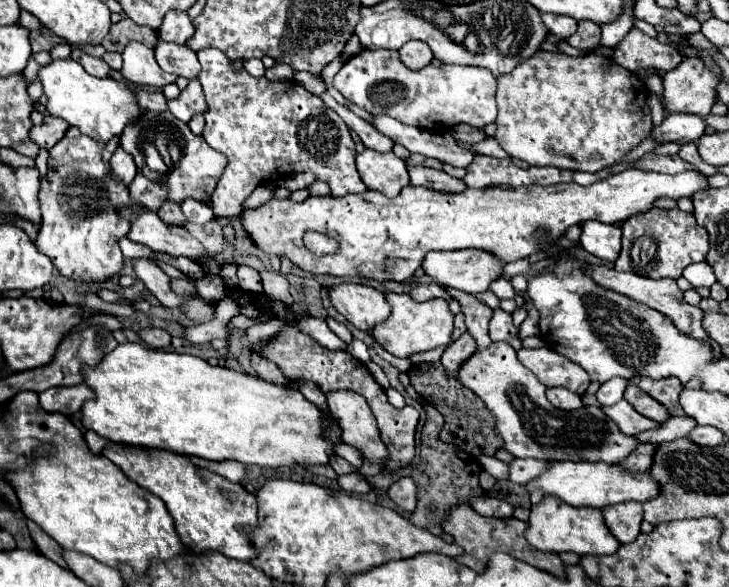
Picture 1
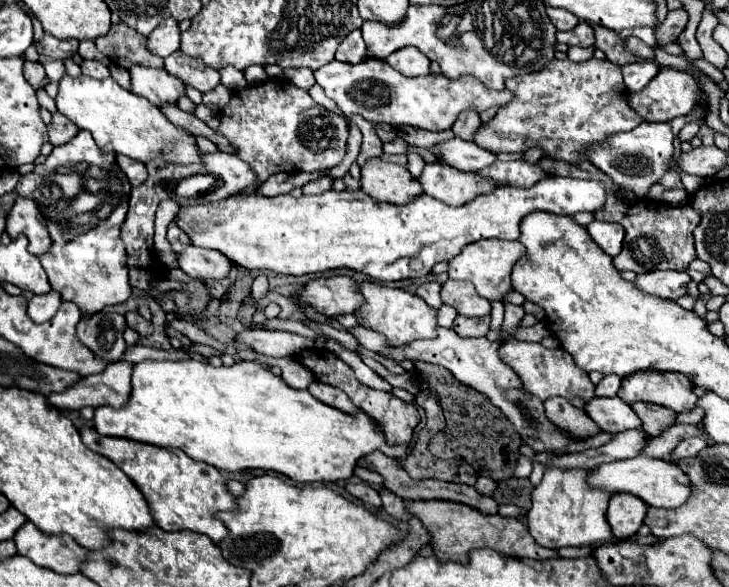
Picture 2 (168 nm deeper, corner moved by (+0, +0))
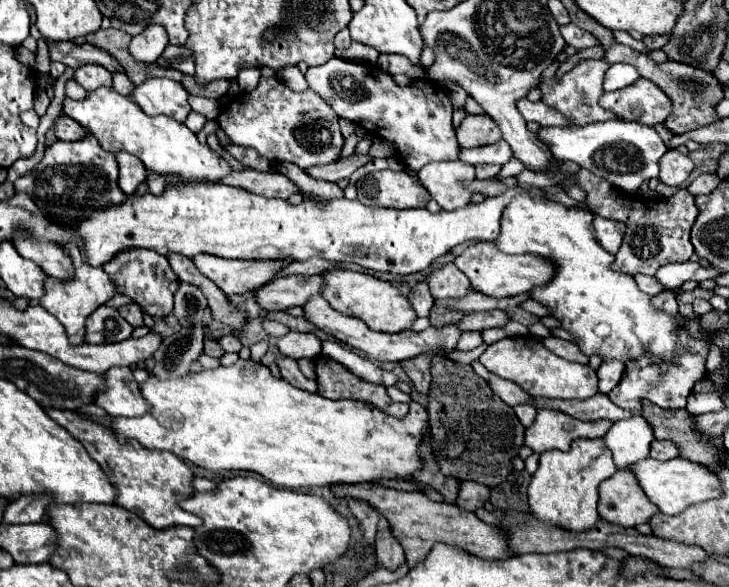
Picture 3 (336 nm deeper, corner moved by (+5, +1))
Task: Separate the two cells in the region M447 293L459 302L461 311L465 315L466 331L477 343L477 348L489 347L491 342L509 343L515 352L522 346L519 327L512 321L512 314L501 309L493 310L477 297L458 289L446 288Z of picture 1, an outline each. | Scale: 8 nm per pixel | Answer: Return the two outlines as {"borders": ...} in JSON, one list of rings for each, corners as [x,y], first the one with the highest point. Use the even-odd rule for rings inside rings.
{"borders":[[[[452,288],[446,290],[452,299],[459,302],[460,313],[465,315],[466,331],[476,339],[477,348],[489,347],[492,342],[489,338],[489,321],[494,310],[464,291]]],[[[501,309],[494,310],[489,321],[489,338],[491,341],[509,343],[517,352],[522,346],[522,339],[518,335],[519,327],[513,324],[512,314]]]]}

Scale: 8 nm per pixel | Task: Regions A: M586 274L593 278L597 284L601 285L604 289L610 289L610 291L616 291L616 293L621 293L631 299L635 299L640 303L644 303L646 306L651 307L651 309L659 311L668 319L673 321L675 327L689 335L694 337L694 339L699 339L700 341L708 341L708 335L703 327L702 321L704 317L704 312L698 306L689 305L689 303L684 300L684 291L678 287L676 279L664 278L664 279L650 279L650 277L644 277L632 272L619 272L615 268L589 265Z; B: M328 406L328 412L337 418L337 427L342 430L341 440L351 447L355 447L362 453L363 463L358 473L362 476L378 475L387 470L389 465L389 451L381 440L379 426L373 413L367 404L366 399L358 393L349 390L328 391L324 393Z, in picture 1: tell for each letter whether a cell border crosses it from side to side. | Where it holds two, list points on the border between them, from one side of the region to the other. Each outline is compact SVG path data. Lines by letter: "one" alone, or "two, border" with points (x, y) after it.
A: one
B: one

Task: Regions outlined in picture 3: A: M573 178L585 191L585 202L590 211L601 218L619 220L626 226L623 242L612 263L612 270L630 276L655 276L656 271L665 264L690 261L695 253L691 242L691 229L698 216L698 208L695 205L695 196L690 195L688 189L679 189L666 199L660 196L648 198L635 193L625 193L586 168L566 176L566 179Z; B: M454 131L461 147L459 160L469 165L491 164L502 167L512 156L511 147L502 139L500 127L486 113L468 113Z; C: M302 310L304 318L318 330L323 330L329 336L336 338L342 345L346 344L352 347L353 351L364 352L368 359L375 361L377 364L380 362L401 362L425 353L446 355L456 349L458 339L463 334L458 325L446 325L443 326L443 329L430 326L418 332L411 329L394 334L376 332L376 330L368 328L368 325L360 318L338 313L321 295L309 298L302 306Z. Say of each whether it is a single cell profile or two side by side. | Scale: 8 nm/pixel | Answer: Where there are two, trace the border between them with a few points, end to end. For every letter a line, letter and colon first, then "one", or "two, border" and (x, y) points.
A: one
B: two, border (503, 139), (486, 145), (461, 148)
C: one

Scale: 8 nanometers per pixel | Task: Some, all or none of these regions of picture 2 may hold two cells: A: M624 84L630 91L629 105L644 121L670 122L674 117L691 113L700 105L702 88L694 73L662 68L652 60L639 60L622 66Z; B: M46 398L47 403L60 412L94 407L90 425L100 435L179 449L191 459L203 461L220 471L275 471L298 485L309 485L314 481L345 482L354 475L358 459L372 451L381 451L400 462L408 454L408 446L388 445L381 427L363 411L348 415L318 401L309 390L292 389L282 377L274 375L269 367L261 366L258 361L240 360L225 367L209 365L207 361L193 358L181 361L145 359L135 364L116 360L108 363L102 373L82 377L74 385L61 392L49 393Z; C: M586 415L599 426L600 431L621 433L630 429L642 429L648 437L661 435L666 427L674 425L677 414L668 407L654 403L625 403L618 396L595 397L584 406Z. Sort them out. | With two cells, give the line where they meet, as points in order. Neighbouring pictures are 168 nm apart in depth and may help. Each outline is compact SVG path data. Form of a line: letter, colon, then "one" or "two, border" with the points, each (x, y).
A: two, border (661, 67), (641, 90), (630, 92)
B: two, border (133, 364), (128, 399), (118, 407), (102, 405), (95, 408)
C: two, border (630, 405), (630, 408), (640, 420), (642, 428)

